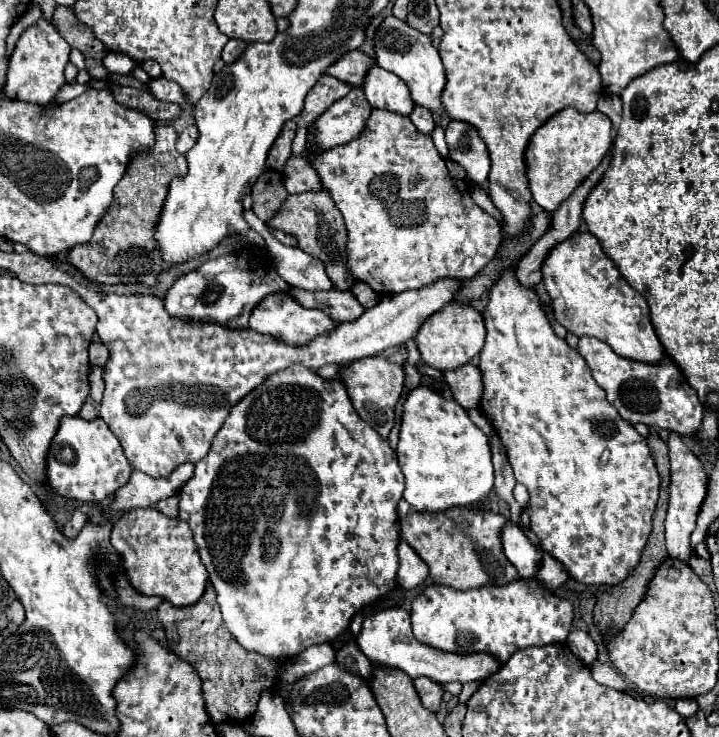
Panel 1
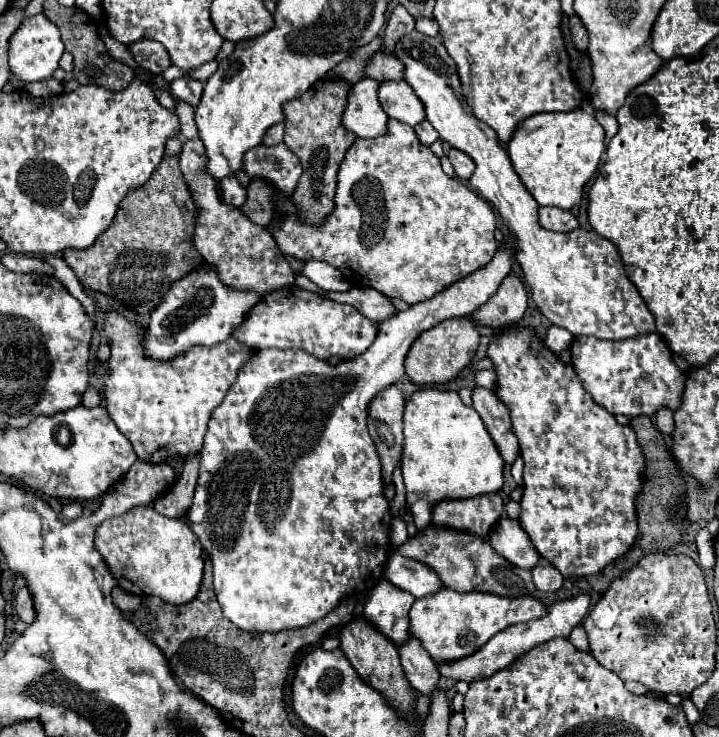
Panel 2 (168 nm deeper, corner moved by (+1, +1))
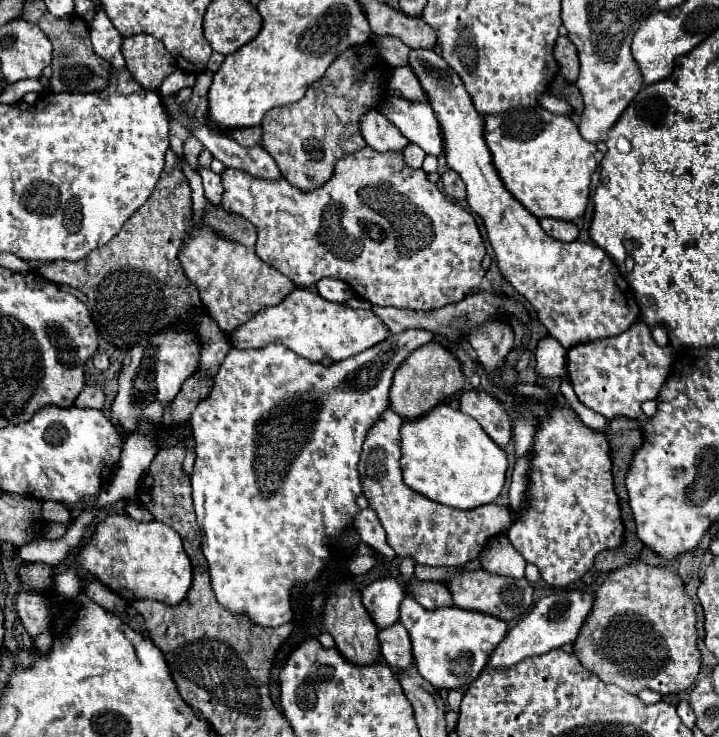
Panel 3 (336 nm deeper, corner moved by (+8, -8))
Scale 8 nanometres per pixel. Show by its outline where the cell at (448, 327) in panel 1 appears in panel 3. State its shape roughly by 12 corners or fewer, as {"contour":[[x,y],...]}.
{"contour":[[440,344],[396,370],[390,408],[416,420],[464,384]]}

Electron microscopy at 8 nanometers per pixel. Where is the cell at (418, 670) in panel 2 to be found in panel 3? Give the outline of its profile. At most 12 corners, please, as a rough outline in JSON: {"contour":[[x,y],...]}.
{"contour":[[400,622],[378,630],[382,658],[406,670],[414,664],[410,638]]}

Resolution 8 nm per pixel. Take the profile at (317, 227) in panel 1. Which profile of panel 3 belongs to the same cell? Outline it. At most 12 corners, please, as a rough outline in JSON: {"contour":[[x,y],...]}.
{"contour":[[342,52],[300,102],[262,120],[282,176],[314,190],[366,146],[392,68]]}

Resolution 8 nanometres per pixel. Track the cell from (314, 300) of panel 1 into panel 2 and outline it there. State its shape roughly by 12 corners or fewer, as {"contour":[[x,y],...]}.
{"contour":[[353,287],[325,293],[337,303],[349,303],[379,323],[397,313],[375,289]]}

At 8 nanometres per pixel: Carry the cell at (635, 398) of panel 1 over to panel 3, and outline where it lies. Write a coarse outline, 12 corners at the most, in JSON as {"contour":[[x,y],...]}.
{"contour":[[638,320],[572,346],[566,368],[584,406],[640,418],[668,378],[672,346]]}

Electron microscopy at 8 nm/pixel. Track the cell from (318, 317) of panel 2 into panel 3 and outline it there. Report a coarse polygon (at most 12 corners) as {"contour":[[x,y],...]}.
{"contour":[[296,288],[236,328],[310,362],[356,356],[390,330],[370,310]]}

